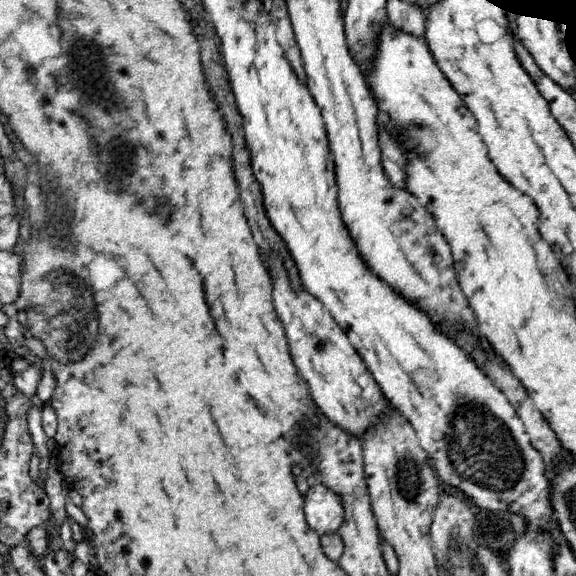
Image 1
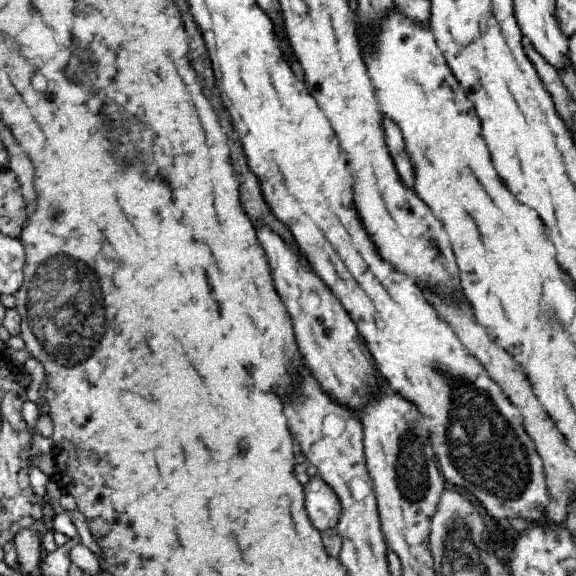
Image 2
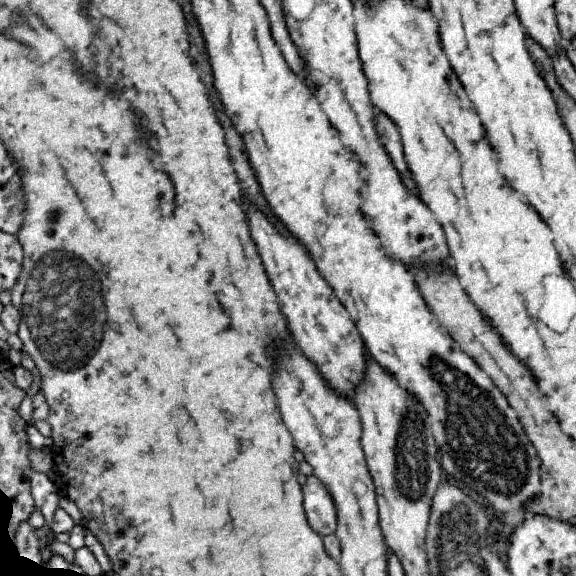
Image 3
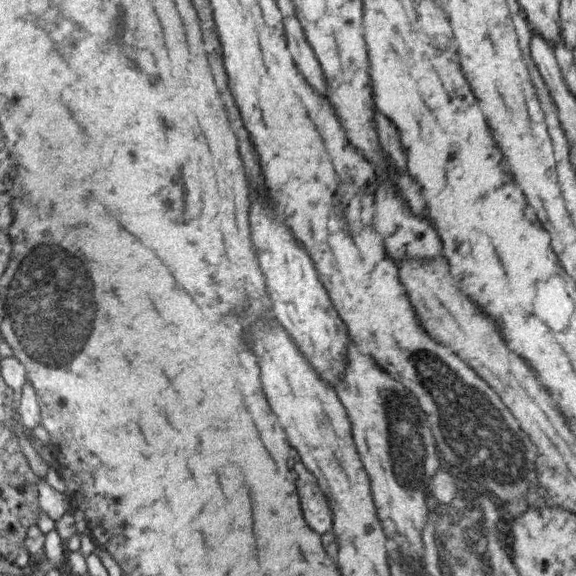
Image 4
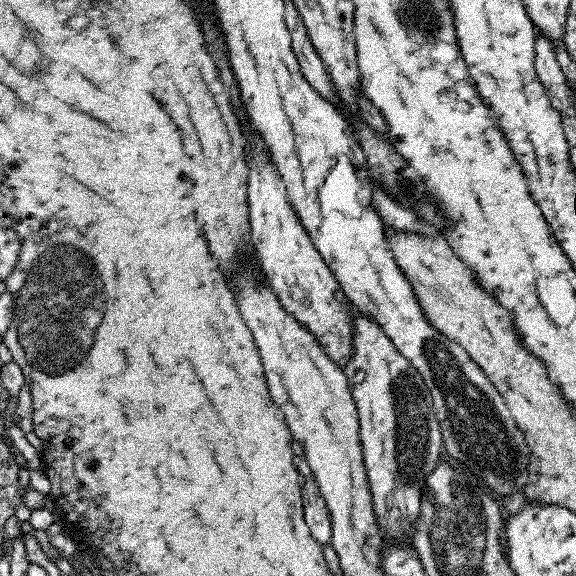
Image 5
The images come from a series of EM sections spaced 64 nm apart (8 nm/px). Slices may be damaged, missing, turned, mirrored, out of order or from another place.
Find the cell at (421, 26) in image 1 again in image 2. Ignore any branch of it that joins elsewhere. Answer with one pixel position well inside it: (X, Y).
(415, 7)

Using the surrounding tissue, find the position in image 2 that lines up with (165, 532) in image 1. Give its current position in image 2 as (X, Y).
(163, 524)

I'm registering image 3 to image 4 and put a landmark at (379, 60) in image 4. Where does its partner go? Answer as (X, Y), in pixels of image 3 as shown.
(369, 55)

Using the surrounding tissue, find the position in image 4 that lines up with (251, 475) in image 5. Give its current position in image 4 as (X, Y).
(246, 476)

